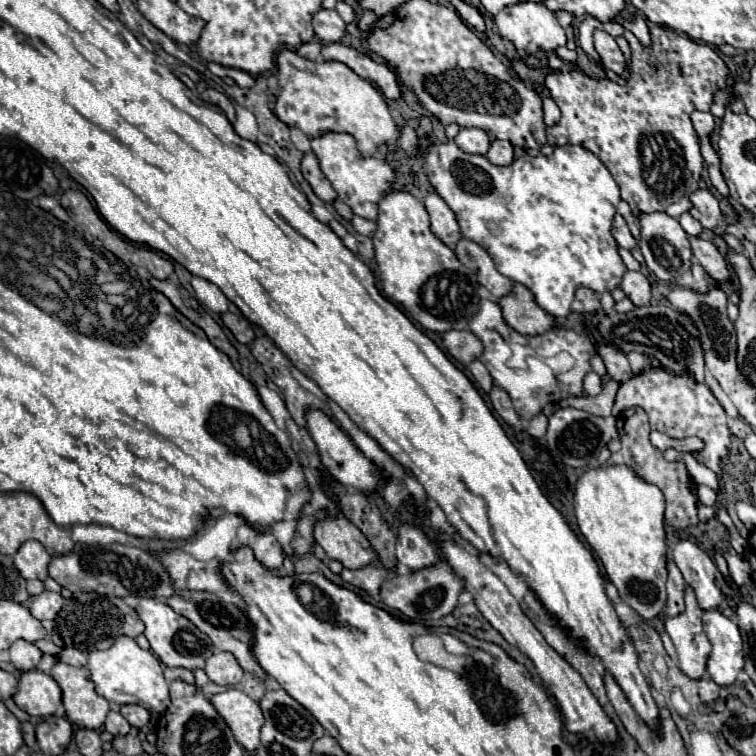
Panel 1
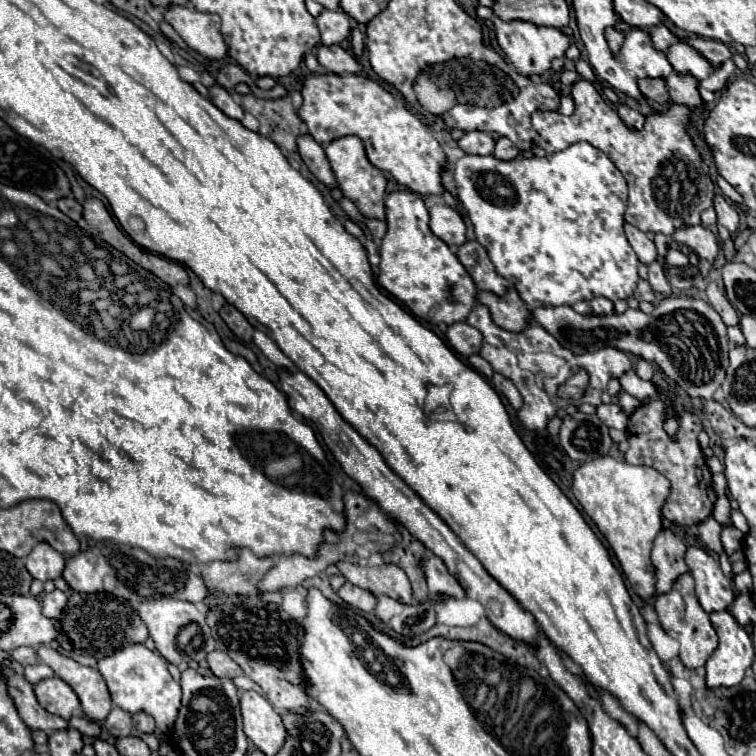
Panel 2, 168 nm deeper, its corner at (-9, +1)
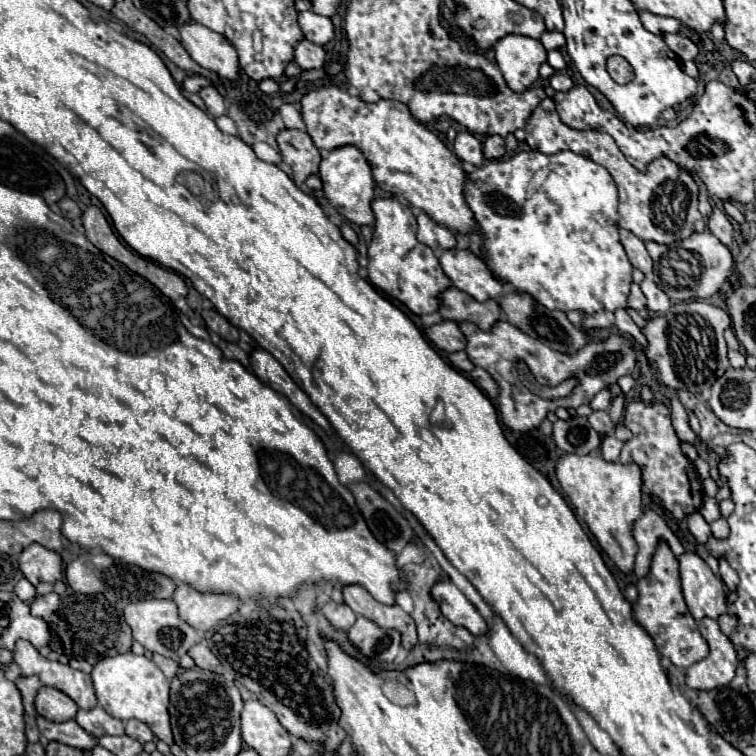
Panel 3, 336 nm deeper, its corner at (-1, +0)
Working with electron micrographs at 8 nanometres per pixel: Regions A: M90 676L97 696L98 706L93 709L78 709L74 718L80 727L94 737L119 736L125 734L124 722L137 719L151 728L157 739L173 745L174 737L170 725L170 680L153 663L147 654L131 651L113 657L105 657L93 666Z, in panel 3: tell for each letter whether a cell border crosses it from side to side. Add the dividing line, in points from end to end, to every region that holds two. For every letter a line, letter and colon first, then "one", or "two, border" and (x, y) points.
A: two, border (98, 706), (112, 716), (124, 721)

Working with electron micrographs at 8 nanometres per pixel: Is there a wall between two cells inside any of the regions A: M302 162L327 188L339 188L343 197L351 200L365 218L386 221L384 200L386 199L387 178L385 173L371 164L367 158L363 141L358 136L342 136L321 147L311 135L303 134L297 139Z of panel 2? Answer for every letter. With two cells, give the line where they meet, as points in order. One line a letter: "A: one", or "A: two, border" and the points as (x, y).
A: two, border (324, 147), (323, 151), (338, 186)

